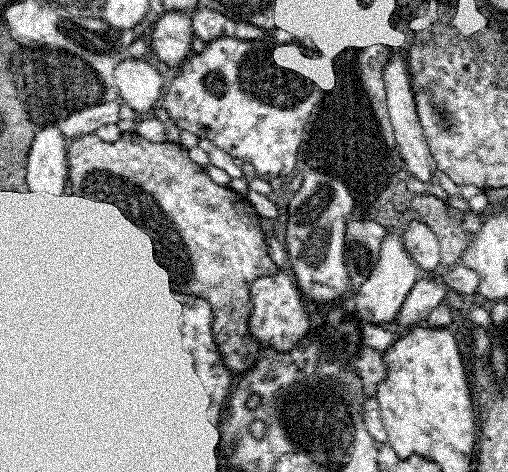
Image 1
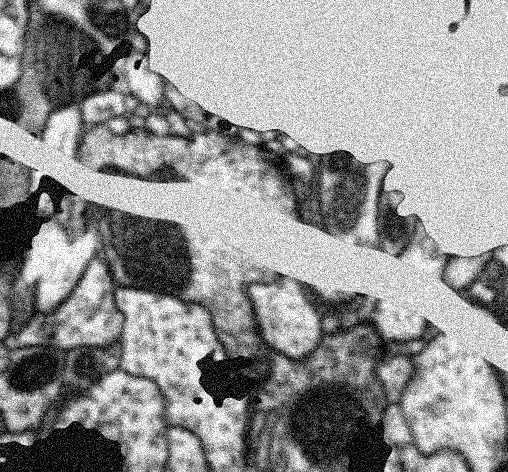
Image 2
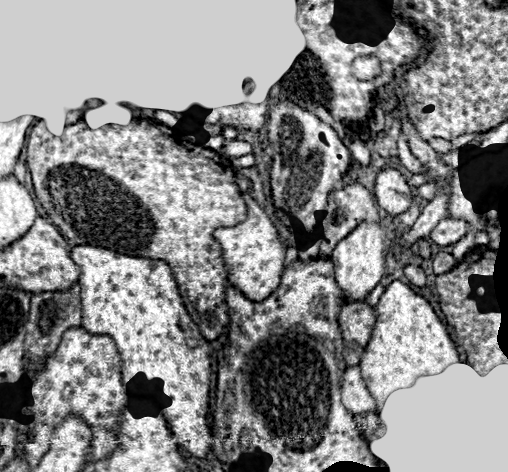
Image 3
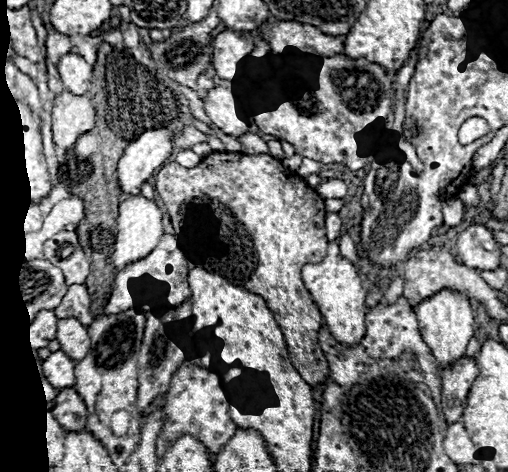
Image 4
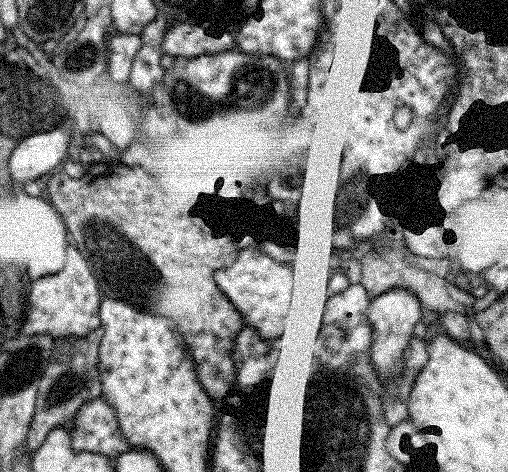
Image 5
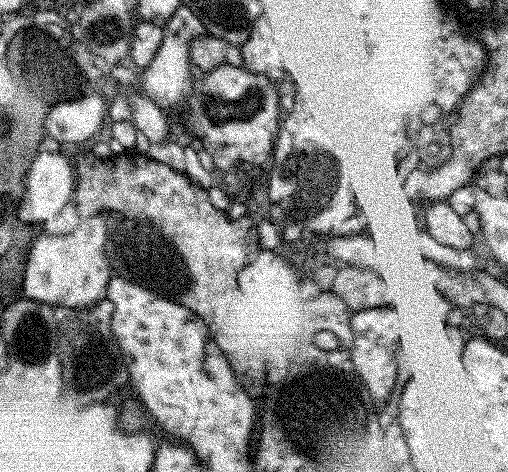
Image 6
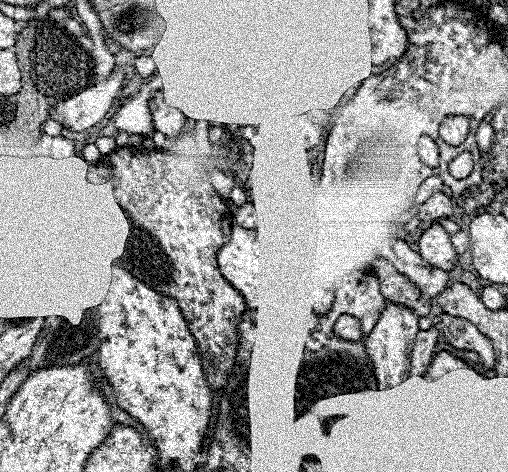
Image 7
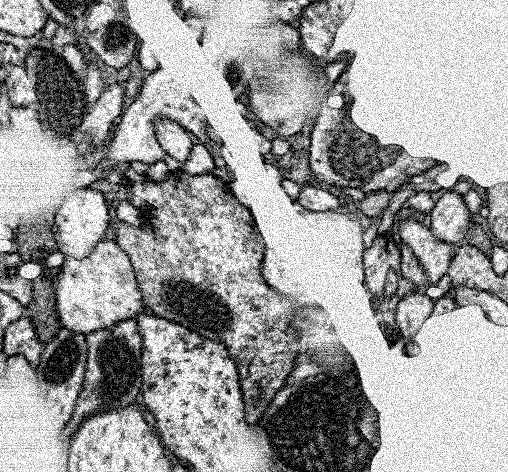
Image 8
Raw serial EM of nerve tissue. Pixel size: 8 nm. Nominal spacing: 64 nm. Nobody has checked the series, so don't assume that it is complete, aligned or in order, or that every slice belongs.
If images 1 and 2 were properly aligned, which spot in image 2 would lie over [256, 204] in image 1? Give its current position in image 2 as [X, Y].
[288, 161]

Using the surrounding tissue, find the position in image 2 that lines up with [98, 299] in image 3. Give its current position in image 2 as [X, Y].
[139, 346]

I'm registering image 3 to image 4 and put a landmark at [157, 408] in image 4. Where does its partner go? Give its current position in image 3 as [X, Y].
[45, 380]

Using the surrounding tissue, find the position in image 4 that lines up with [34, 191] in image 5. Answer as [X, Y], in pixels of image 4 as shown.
[146, 185]

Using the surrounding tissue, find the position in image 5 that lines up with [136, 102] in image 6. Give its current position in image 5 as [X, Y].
[110, 118]

